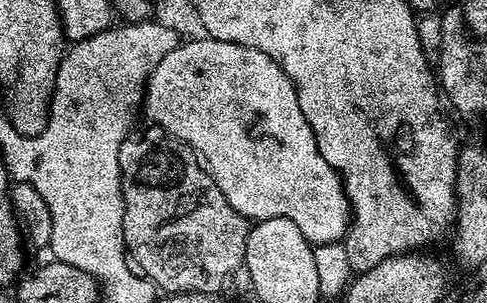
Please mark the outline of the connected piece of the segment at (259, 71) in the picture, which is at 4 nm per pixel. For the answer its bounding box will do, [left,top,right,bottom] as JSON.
[143,36,351,244]

